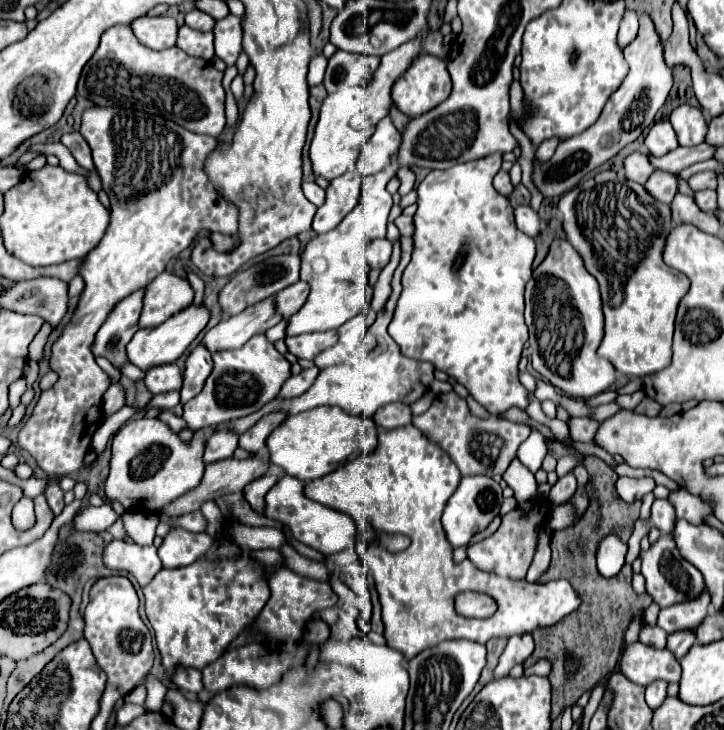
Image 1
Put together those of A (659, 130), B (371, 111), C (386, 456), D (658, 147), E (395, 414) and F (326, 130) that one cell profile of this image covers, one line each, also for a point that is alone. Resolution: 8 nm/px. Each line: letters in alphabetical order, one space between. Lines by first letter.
A D
B F
C
E

